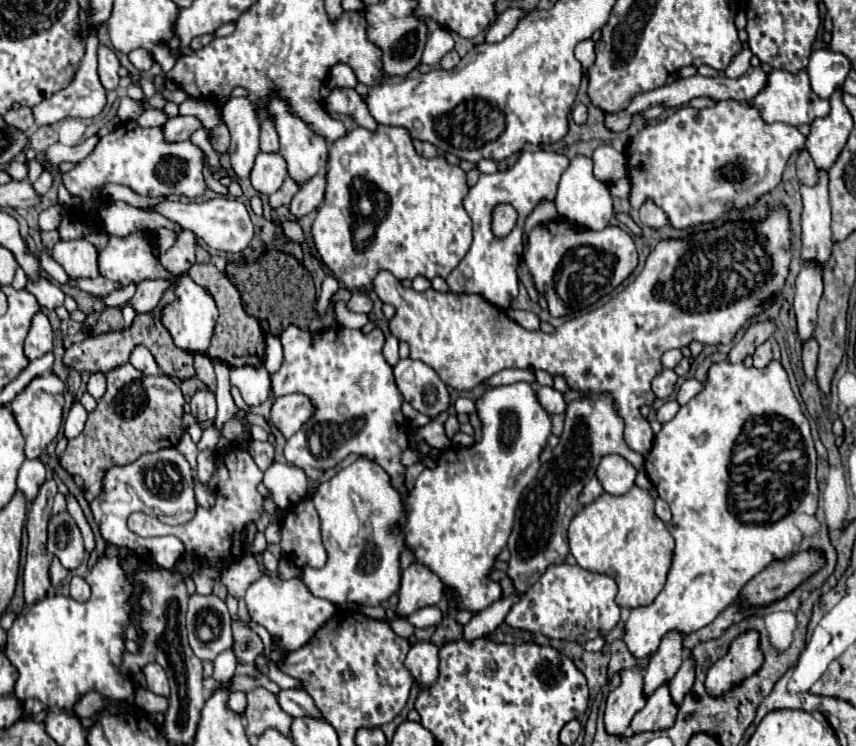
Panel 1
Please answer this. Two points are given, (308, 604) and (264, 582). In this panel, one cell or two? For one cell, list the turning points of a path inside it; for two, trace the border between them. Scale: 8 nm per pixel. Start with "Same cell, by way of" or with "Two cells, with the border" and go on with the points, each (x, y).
Same cell, by way of (283, 602)

